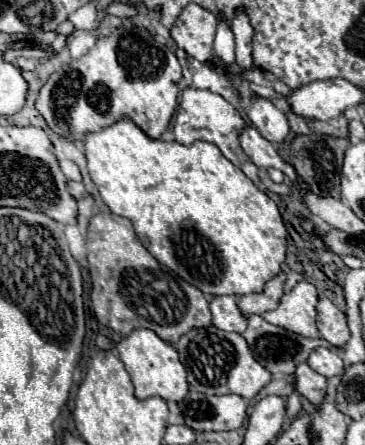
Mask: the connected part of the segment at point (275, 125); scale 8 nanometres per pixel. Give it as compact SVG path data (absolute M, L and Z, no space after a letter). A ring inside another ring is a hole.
M254 96L250 100L248 118L256 126L256 130L270 142L282 142L290 132L286 114L278 110L270 100L260 98L260 96L258 98Z

